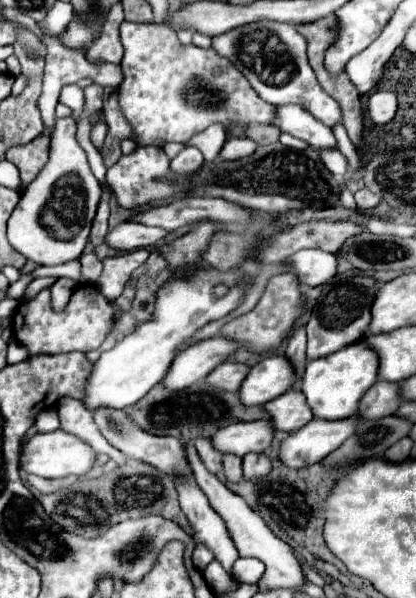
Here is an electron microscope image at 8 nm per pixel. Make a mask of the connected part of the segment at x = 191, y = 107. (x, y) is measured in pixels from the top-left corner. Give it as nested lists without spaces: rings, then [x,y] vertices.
[[[123,22],[121,24],[121,44],[125,48],[123,54],[123,82],[119,94],[119,108],[135,132],[137,146],[153,146],[157,140],[163,142],[187,142],[193,134],[203,132],[211,124],[221,124],[229,138],[247,136],[247,126],[251,124],[273,124],[275,120],[275,106],[261,100],[259,94],[251,88],[247,78],[223,56],[215,54],[213,48],[205,50],[199,46],[183,46],[175,30],[163,24],[135,24]]]

